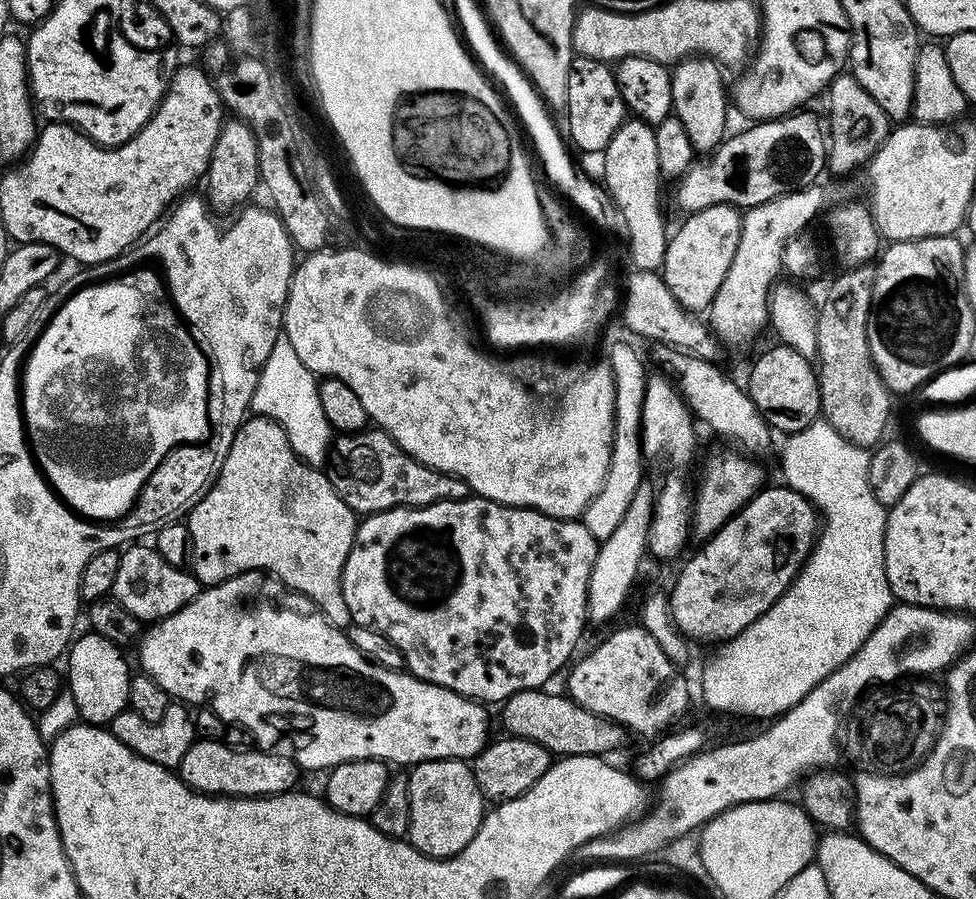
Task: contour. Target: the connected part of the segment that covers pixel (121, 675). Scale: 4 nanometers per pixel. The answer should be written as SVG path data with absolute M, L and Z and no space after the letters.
M88 630L85 633L85 636L77 635L73 639L66 653L66 688L74 696L79 719L83 723L108 726L114 718L118 718L118 714L128 708L133 673L128 672L128 664L124 661L125 653L117 644L106 642L106 638L102 638L97 632Z

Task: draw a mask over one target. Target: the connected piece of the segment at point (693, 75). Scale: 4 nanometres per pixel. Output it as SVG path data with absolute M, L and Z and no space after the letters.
M690 56L687 60L681 60L671 69L671 73L673 113L682 126L686 126L686 134L690 134L693 149L700 154L711 153L726 138L724 127L728 124L730 92L726 84L724 88L725 73L721 65L707 56Z

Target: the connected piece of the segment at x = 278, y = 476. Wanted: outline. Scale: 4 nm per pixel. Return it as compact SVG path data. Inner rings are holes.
M253 415L251 418L245 419L244 423L240 425L240 429L234 434L234 442L222 462L220 473L212 481L211 488L191 505L188 514L186 523L193 542L190 571L200 581L201 585L211 586L213 584L220 584L223 580L229 580L238 574L253 570L259 570L261 573L263 573L262 571L273 572L282 583L289 584L296 592L301 592L312 603L309 605L314 606L315 611L322 613L335 628L344 630L352 623L352 615L346 606L346 598L342 594L342 570L346 566L346 558L354 546L358 523L357 513L353 512L350 506L346 506L346 502L342 502L342 498L338 498L334 486L328 481L327 475L319 467L305 464L296 456L290 442L287 440L287 434L285 434L283 426L278 421L269 420L267 417L260 415Z

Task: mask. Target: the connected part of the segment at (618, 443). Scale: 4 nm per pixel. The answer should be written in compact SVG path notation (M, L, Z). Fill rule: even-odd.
M616 340L608 348L606 363L612 370L614 378L614 406L612 407L612 453L608 463L608 473L604 485L597 490L595 498L584 507L582 522L596 541L610 538L614 534L618 522L622 522L622 514L630 506L638 486L645 479L644 464L646 457L640 441L642 426L642 402L646 398L649 371L644 370L644 360L640 352L628 340Z

